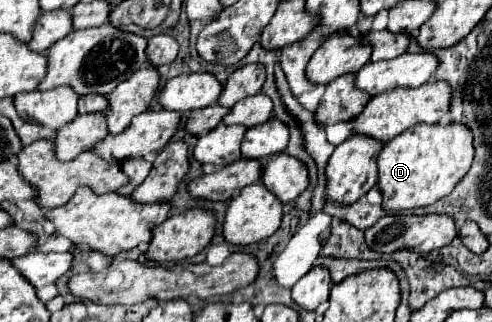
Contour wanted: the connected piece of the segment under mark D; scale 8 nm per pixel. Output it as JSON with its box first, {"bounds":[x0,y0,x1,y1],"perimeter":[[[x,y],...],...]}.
{"bounds":[377,123,473,211],"perimeter":[[[419,123],[385,143],[377,157],[377,187],[381,191],[381,207],[385,211],[405,211],[433,205],[453,191],[465,177],[473,161],[473,135],[465,125]]]}

